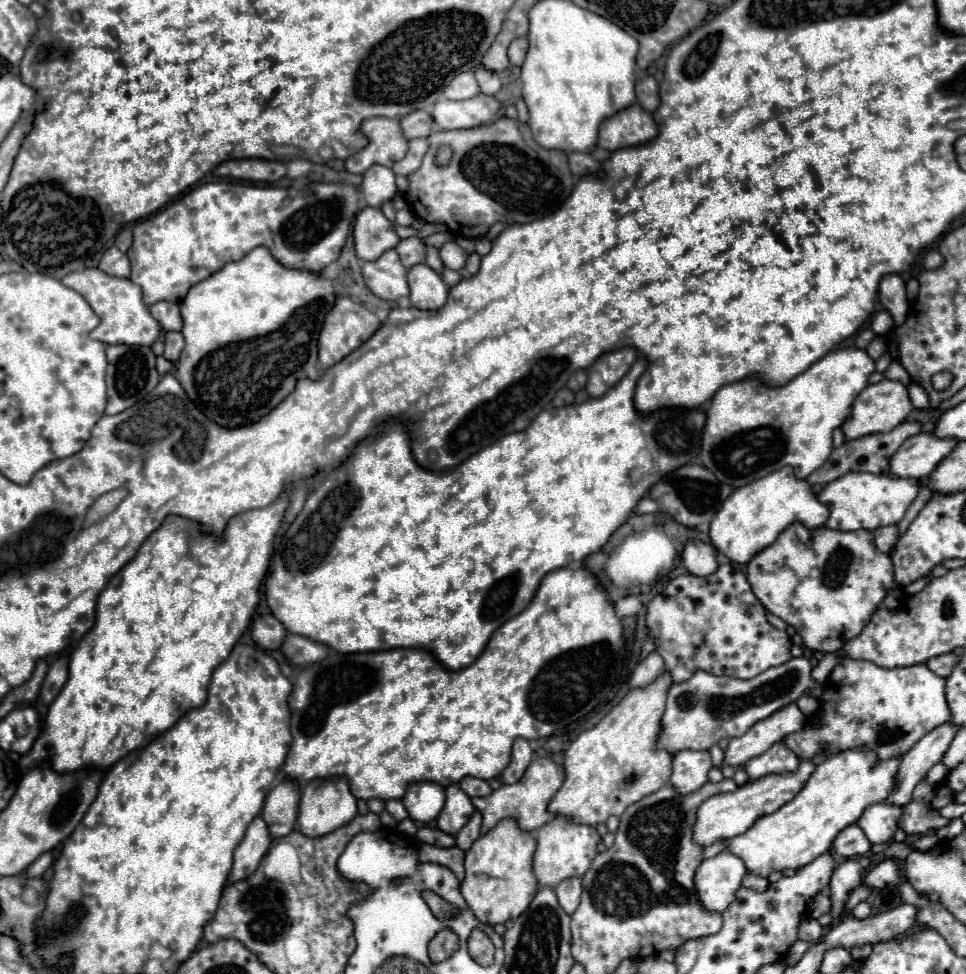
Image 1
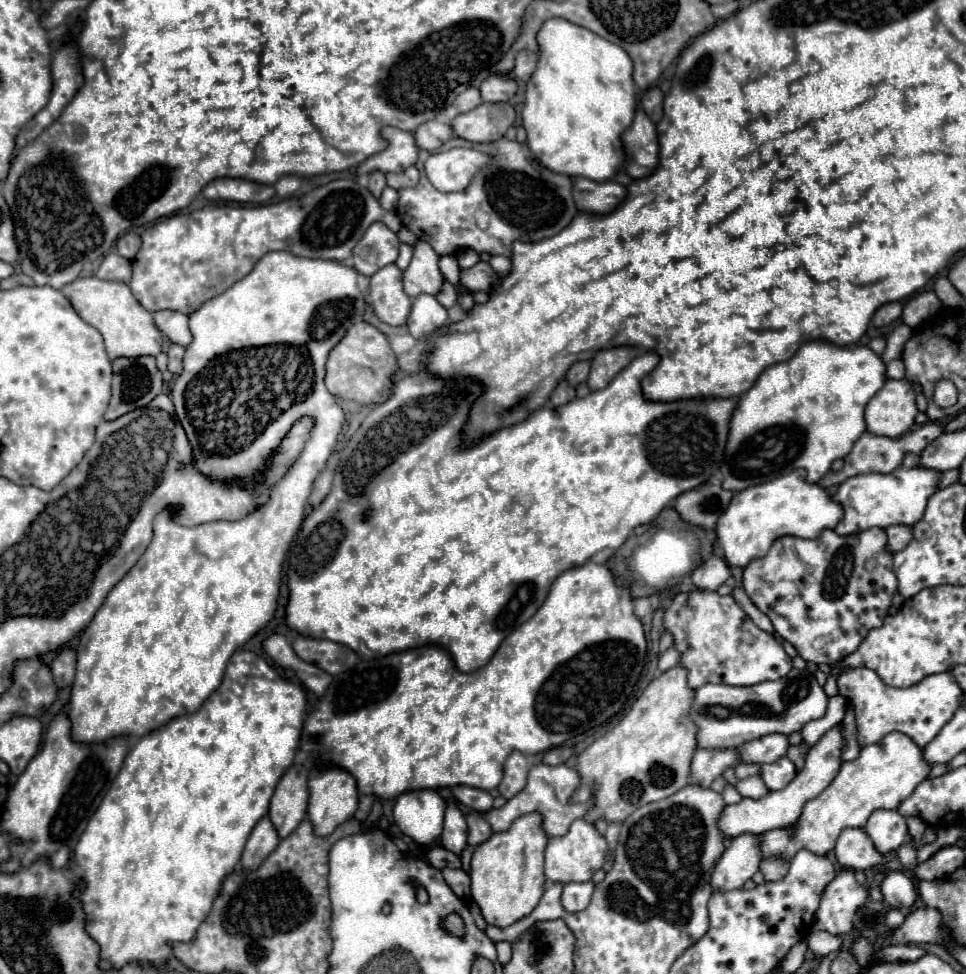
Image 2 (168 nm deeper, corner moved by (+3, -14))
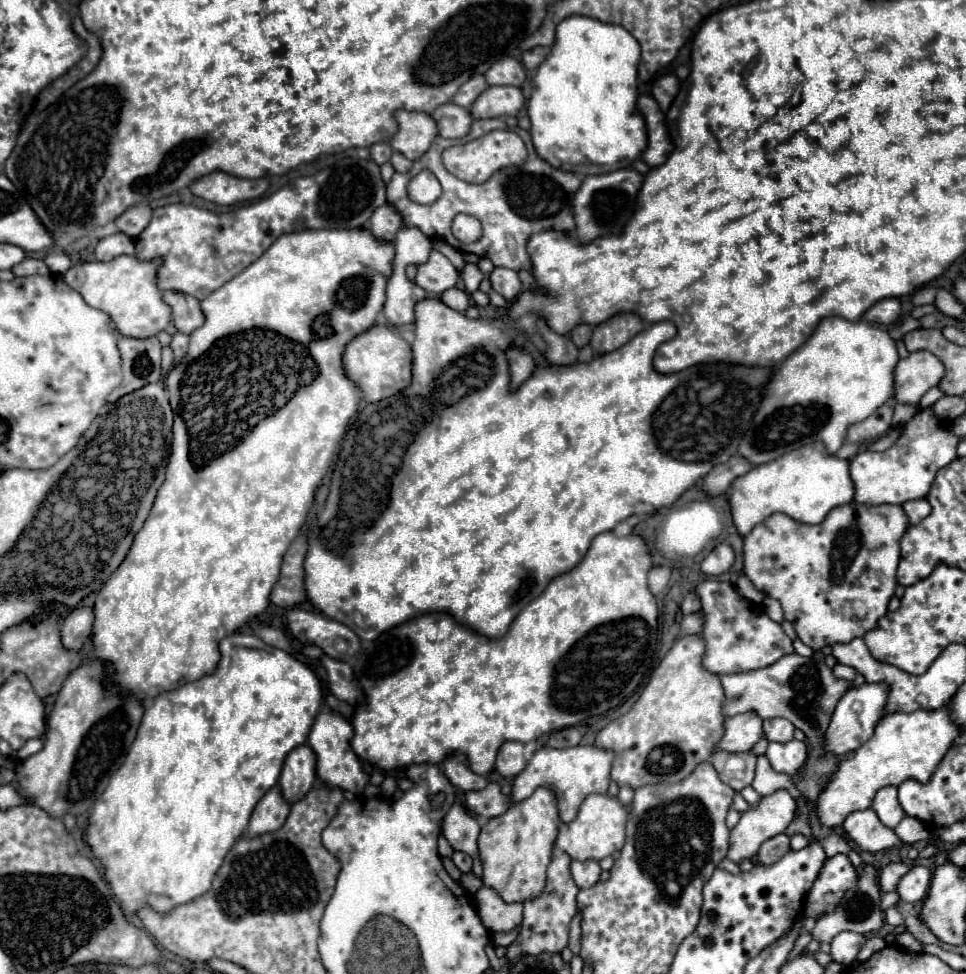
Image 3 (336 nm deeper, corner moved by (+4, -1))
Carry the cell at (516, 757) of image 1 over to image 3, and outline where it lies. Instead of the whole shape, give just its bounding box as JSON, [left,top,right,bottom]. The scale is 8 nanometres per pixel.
[495,741,525,777]

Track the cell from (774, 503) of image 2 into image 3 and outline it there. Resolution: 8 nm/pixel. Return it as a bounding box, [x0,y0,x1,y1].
[729,443,855,537]

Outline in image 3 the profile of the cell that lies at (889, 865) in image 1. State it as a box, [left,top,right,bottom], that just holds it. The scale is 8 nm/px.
[897,865,931,903]

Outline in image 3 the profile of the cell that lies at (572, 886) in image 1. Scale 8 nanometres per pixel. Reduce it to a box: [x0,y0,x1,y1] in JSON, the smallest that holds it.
[571,861,601,889]

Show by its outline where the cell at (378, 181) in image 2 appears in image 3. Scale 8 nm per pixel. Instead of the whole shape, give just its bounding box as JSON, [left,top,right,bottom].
[371,143,393,165]

